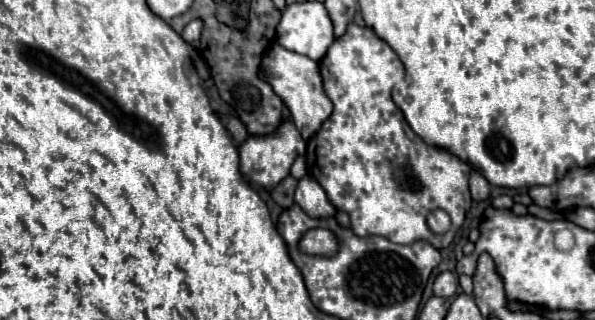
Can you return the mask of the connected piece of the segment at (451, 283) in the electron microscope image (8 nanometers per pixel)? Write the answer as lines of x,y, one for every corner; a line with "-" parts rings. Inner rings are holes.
444,271
434,279
434,295
452,297
458,289
458,275
452,271

